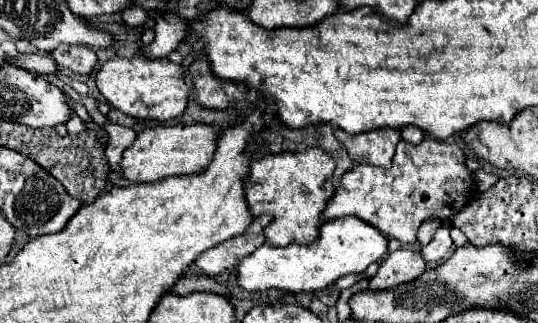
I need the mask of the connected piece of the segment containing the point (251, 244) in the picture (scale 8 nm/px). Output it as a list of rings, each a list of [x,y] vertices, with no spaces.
[[[260,215],[252,221],[252,225],[238,237],[232,237],[216,247],[212,247],[210,251],[204,251],[198,259],[196,259],[196,267],[214,277],[218,273],[222,273],[224,269],[232,271],[246,255],[254,253],[260,245],[264,245],[266,237],[264,237],[264,227],[272,221],[272,215]]]

